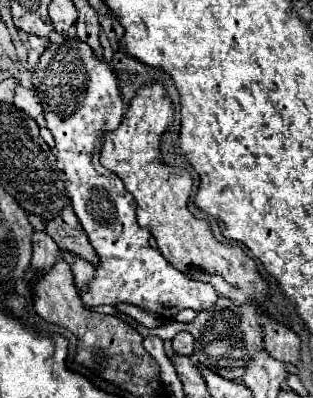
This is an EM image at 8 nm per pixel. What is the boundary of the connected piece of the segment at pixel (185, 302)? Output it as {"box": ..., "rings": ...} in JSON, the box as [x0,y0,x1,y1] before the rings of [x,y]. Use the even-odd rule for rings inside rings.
{"box":[34,38,218,318],"rings":[[[76,38],[52,40],[40,56],[38,70],[34,70],[34,88],[44,106],[46,128],[56,138],[54,156],[66,174],[72,208],[100,256],[100,264],[94,268],[94,280],[88,290],[80,292],[82,302],[86,306],[126,302],[154,312],[160,318],[174,318],[174,310],[184,308],[194,312],[212,308],[218,300],[214,288],[188,278],[176,270],[160,250],[150,246],[148,228],[140,228],[136,222],[132,194],[112,170],[100,164],[102,134],[116,130],[126,110],[120,100],[118,80],[106,60],[92,58],[92,50]]]}

